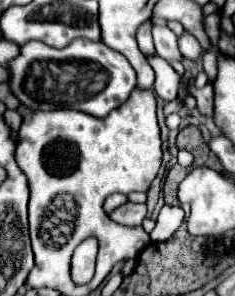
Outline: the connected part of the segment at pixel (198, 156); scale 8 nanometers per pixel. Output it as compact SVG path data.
M186 126L184 130L180 130L176 138L176 146L182 150L188 150L194 156L194 164L190 168L196 168L196 166L214 168L216 166L216 156L210 152L206 140L202 138L196 126Z

